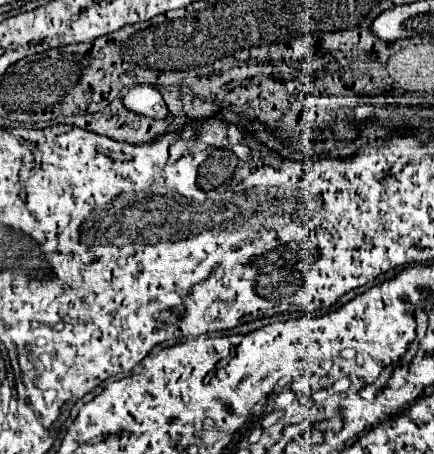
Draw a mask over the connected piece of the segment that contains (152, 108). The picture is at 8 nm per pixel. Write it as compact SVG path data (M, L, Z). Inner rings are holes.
M134 85L122 95L124 109L134 111L151 119L164 119L168 115L166 103L158 89L148 85Z

